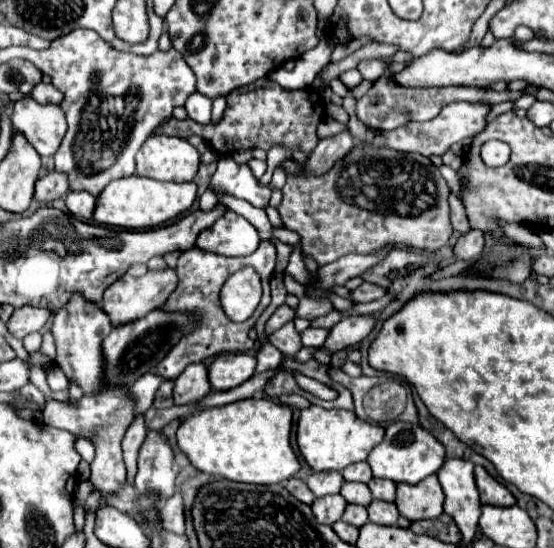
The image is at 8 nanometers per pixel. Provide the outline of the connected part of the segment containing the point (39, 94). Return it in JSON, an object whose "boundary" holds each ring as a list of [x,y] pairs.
{"boundary":[[[37,83],[37,87],[33,87],[33,91],[29,91],[29,97],[33,97],[37,103],[61,103],[61,99],[63,99],[63,95],[61,95],[61,91],[57,91],[57,87],[45,85],[45,83]]]}

